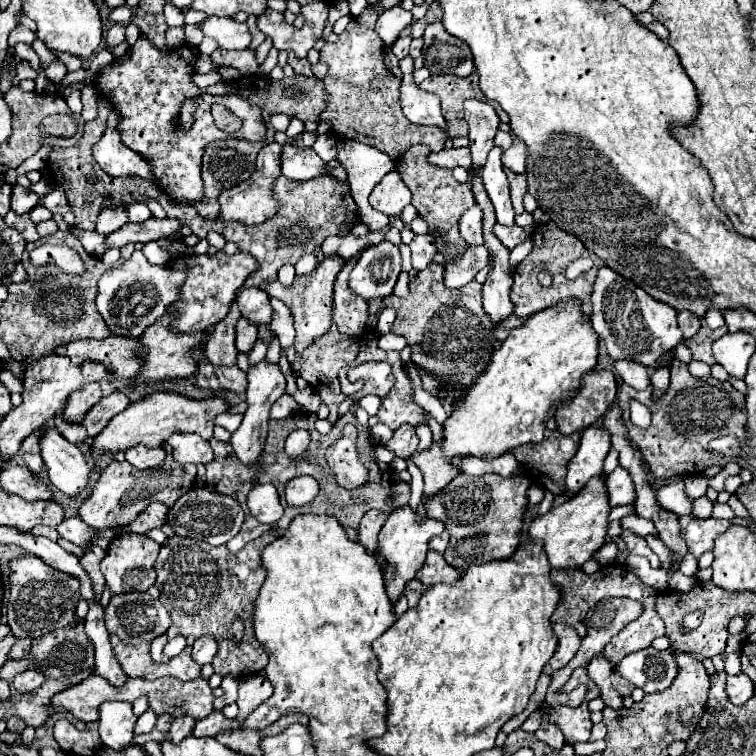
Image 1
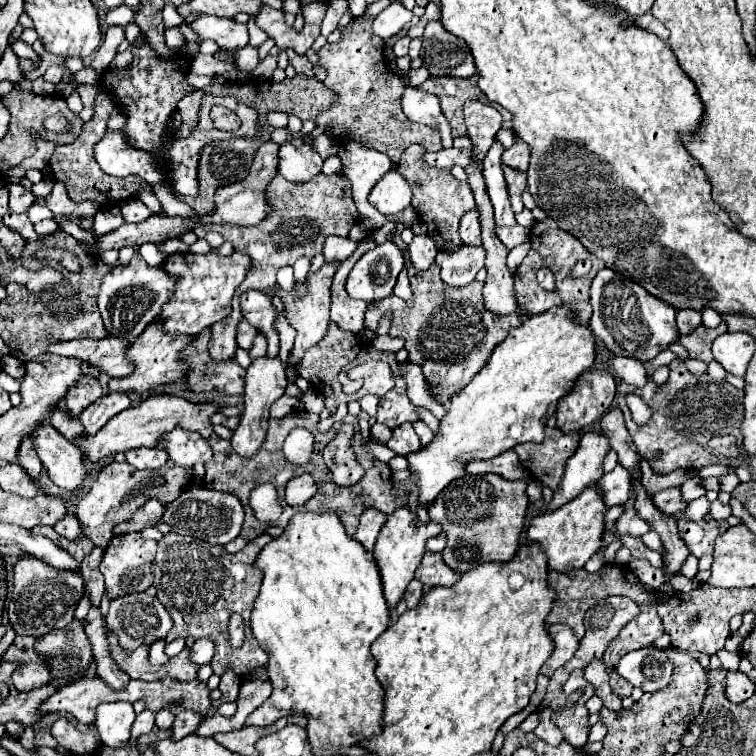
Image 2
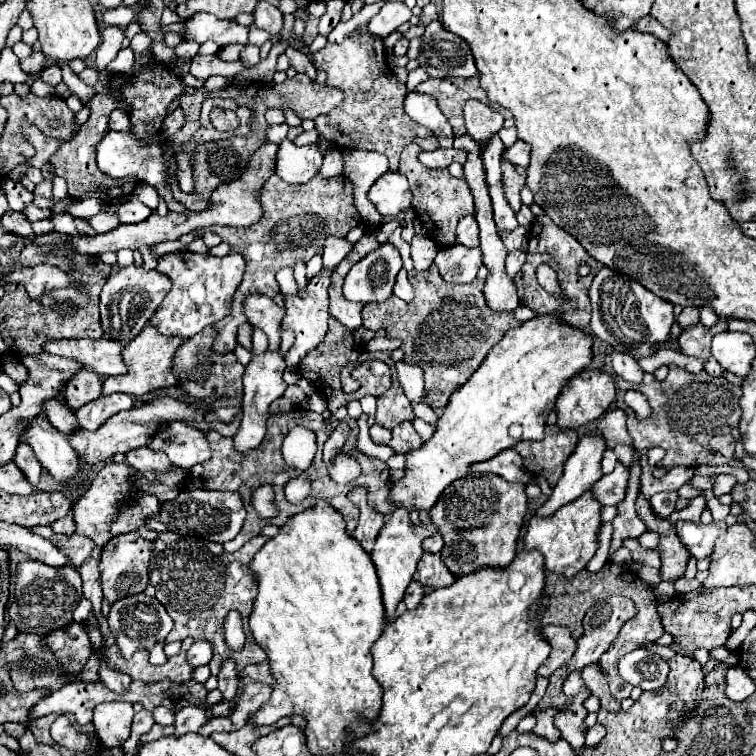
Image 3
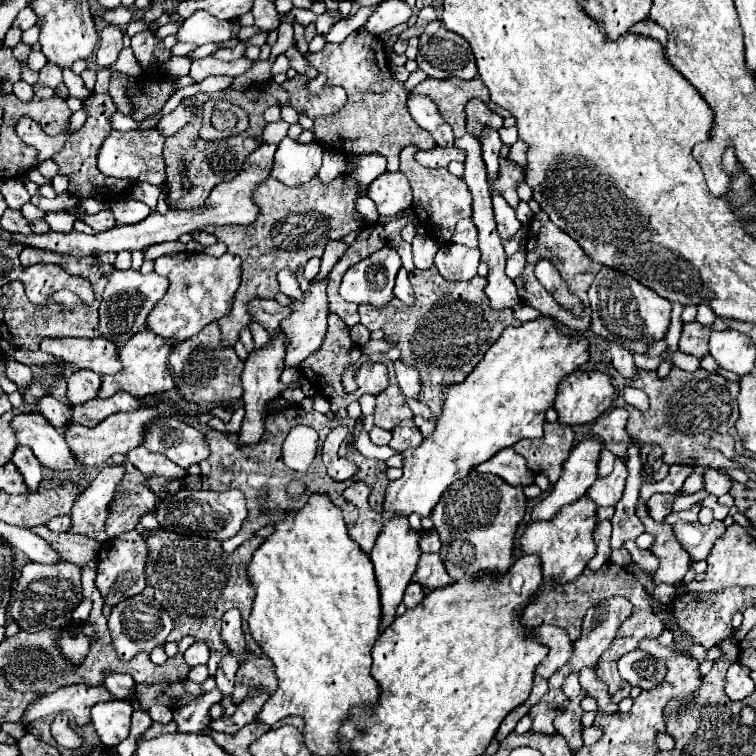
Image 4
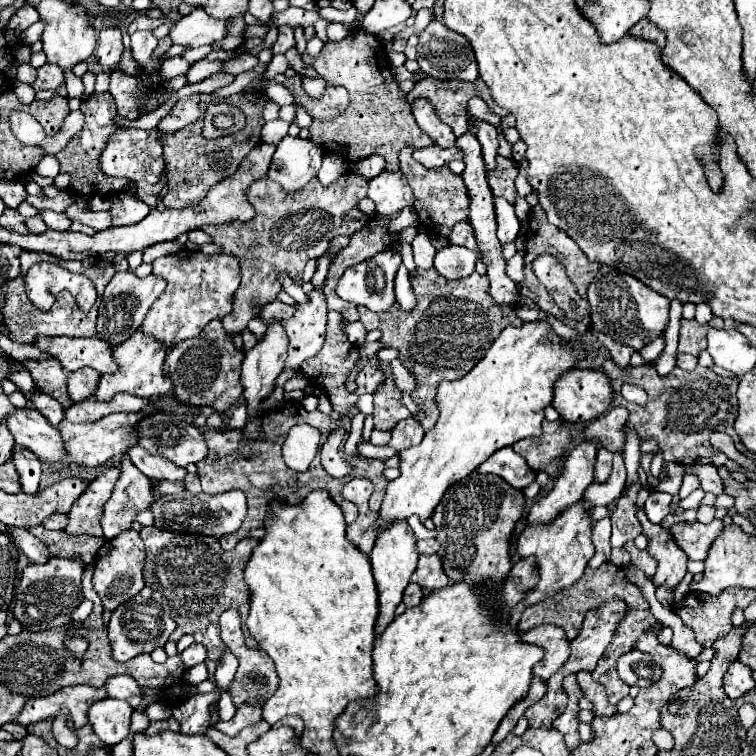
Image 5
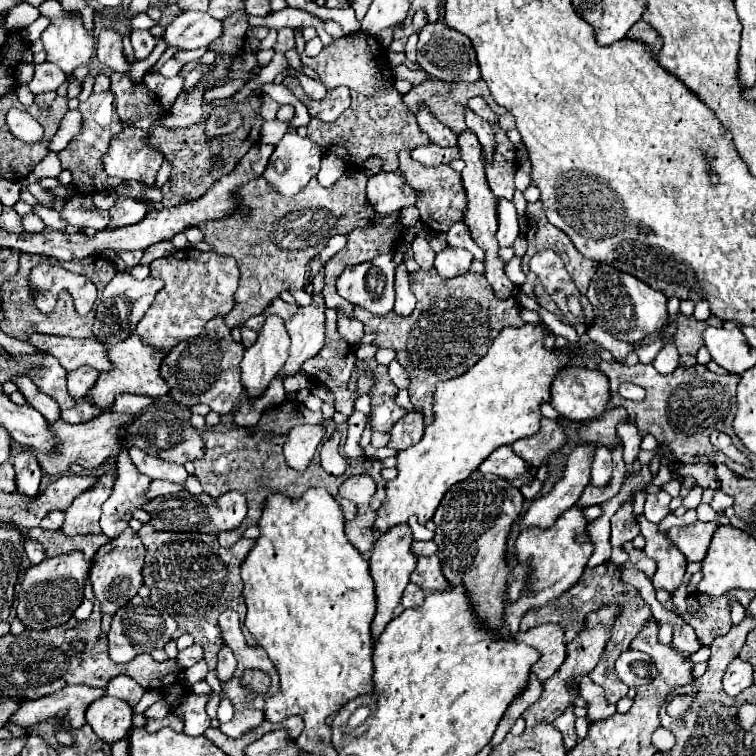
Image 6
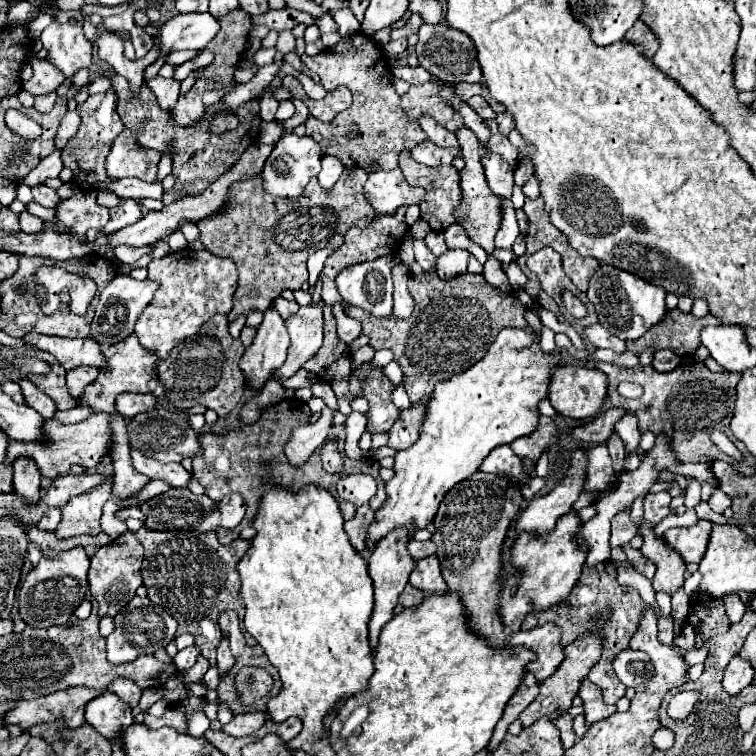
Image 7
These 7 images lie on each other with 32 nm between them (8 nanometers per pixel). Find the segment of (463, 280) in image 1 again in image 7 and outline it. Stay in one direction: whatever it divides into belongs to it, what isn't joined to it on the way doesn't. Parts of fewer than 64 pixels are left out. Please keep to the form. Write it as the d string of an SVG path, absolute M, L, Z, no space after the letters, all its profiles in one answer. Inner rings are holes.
M448 250L438 258L438 276L440 278L456 278L466 272L468 252L466 250Z

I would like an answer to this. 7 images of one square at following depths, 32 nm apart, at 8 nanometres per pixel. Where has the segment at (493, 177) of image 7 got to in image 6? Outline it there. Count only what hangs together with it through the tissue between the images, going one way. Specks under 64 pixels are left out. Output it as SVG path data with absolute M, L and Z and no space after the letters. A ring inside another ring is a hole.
M494 154L492 162L484 160L484 166L486 166L488 186L494 192L494 196L496 198L512 200L512 196L514 196L514 172L516 172L516 166L512 162L506 162L500 154Z

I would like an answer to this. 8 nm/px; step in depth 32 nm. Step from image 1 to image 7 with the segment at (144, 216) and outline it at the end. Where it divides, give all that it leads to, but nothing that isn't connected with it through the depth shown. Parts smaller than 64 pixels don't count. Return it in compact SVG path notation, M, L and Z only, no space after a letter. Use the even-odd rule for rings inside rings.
M124 200L120 206L110 208L110 220L104 226L104 234L114 234L142 218L142 208L134 200Z

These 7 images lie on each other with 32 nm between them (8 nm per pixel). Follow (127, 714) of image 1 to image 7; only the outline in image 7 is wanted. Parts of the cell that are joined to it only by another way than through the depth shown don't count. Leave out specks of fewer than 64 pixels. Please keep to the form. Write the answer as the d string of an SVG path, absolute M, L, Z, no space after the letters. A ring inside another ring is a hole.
M110 690L102 692L100 696L92 698L86 706L86 722L92 724L104 738L112 740L120 732L120 728L126 728L134 722L130 708L116 698Z

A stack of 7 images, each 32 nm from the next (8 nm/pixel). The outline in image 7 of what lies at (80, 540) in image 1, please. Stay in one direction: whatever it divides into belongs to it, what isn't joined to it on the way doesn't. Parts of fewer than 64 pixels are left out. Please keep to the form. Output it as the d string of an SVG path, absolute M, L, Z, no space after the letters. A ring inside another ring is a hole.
M52 508L48 510L48 514L44 514L44 518L38 522L38 528L40 530L46 530L46 532L54 532L56 526L60 522L60 510L58 508Z

